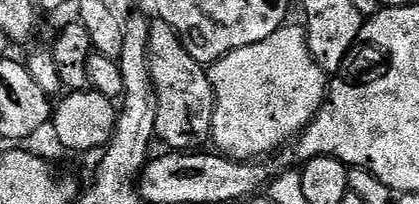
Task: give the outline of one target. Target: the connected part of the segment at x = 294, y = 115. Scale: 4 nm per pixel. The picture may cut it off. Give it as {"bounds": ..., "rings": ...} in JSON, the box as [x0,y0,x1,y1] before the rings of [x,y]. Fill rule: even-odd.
{"bounds":[208,23,328,161],"rings":[[[293,23],[260,43],[252,43],[252,47],[232,51],[209,66],[208,72],[214,85],[212,141],[225,156],[236,161],[262,159],[258,157],[297,138],[322,108],[328,92],[327,74],[310,53],[305,28],[297,29]]]}

